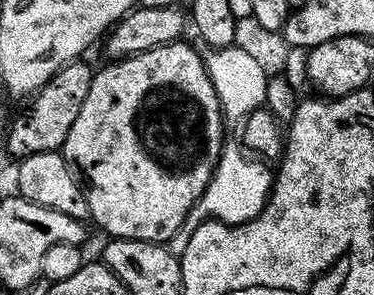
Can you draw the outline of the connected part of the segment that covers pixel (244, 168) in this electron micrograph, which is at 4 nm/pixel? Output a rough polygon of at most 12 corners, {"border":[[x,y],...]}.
{"border":[[224,140],[184,228],[240,225],[267,206],[272,174],[242,140]]}

